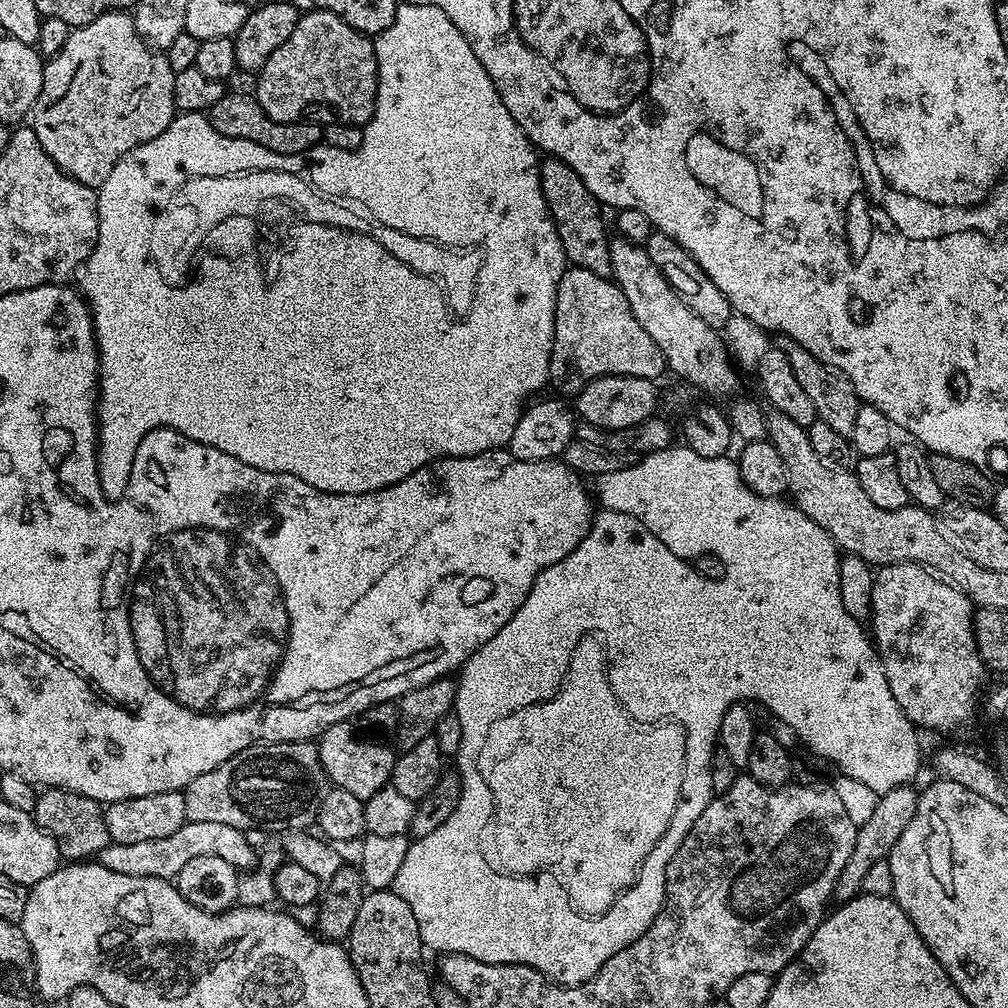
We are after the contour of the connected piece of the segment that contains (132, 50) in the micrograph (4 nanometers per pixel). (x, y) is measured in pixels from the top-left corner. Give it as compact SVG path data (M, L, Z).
M127 11L107 12L94 22L67 33L64 45L56 52L56 57L44 65L42 90L34 102L30 113L30 127L42 142L42 150L54 158L54 162L67 176L72 176L87 188L97 190L106 182L110 170L130 150L158 138L172 117L177 115L174 102L174 78L172 69L163 51L153 50L148 41L136 28L136 21Z

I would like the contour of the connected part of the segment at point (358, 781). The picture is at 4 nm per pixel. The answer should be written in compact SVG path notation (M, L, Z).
M352 720L334 722L334 726L327 728L318 737L316 749L324 767L325 777L335 787L348 790L354 794L355 798L366 801L378 790L389 787L392 771L396 765L397 753L391 747L388 749L384 744L375 744L372 740L363 740L359 734L361 735L354 727Z

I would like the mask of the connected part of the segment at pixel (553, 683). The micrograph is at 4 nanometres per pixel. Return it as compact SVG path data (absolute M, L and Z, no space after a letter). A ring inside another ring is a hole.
M678 444L671 448L663 448L661 451L649 452L643 455L639 462L630 467L630 472L626 472L626 488L636 488L636 496L638 496L636 502L640 506L638 510L644 510L644 504L650 504L650 502L656 504L656 500L662 500L662 504L670 504L668 512L678 514L678 516L672 516L672 518L694 520L694 522L688 522L688 524L696 526L698 530L688 532L690 538L694 538L709 554L715 555L721 562L726 564L726 574L718 580L703 577L687 559L679 557L678 554L668 550L638 518L631 517L630 514L626 513L600 510L595 513L592 528L586 534L586 538L582 538L582 542L578 542L578 546L574 550L570 550L570 554L566 554L566 558L562 558L562 562L554 562L554 566L546 566L546 570L542 570L542 574L538 574L530 594L526 594L526 602L522 602L522 606L518 606L518 610L510 618L510 622L506 622L506 626L502 626L502 630L498 630L498 634L494 634L494 638L490 638L490 642L486 642L477 652L470 654L470 658L458 672L456 706L454 709L454 715L458 718L458 726L462 726L462 740L454 757L454 763L456 763L454 768L455 771L460 773L460 781L462 782L460 801L454 810L454 814L450 814L450 818L443 822L442 826L438 826L426 837L418 837L409 843L406 856L402 861L402 866L398 869L394 883L394 891L400 895L402 902L406 902L406 906L410 906L410 910L414 910L414 919L418 921L418 934L420 935L421 944L424 945L425 949L432 951L433 948L436 954L453 952L454 954L464 954L478 962L525 964L531 968L536 968L543 976L548 977L549 980L555 980L557 984L573 985L584 984L590 978L594 978L594 974L598 974L598 970L602 970L605 962L614 954L618 954L618 950L630 946L630 942L638 942L638 938L642 938L642 934L646 934L646 930L650 930L654 918L658 918L658 914L664 908L666 866L670 866L670 858L674 858L674 854L678 854L678 846L682 846L686 834L690 834L690 826L694 826L694 822L698 822L702 810L706 810L706 806L710 806L714 795L712 783L710 782L710 762L712 761L713 752L718 747L718 733L722 726L722 714L726 714L726 710L730 710L730 706L734 703L757 700L758 703L765 704L786 727L793 728L796 731L797 738L814 755L821 756L822 759L829 760L832 764L837 764L843 775L858 779L863 785L870 786L870 789L876 793L883 794L903 784L911 785L913 783L912 779L916 776L916 771L920 768L920 740L916 737L916 732L918 733L917 725L913 724L911 718L905 714L902 706L898 706L898 702L894 702L894 694L890 694L890 682L886 682L886 674L880 665L880 655L876 652L865 625L861 621L850 618L850 614L846 614L846 606L842 606L842 594L840 593L840 558L842 552L832 541L830 534L826 530L822 530L822 526L818 526L818 522L814 522L805 512L801 512L797 506L785 499L760 496L750 490L744 479L741 478L739 463L735 459L728 456L705 458L695 453L694 450L690 450L685 444ZM608 628L620 628L620 632L628 632L628 640L620 640L620 656L624 656L624 664L620 664L620 660L616 660L616 644L612 644L612 636L608 636ZM476 832L480 832L478 838L480 838L484 856L487 856L487 860L491 865L495 865L496 874L500 878L508 878L508 880L496 880L496 876L492 876L492 872L488 872L488 868L484 868L484 860L480 860L480 852L476 852ZM639 868L638 880L636 884L632 884L632 879L635 878L636 871ZM544 876L556 880L556 884L560 886L560 898L564 900L564 904L560 904L560 900L556 900L556 888L552 888L552 896L548 896L548 884L536 884L536 900L528 900L528 896L532 896L532 884L512 884L512 880L514 882L530 882L530 880L538 880L538 878L544 878Z

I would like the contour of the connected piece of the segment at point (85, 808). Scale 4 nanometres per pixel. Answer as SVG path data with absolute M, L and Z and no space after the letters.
M44 788L36 797L34 819L40 829L50 834L50 838L54 838L60 851L60 859L64 862L91 861L99 857L102 849L112 843L106 830L102 805L97 800L74 794L65 788Z

